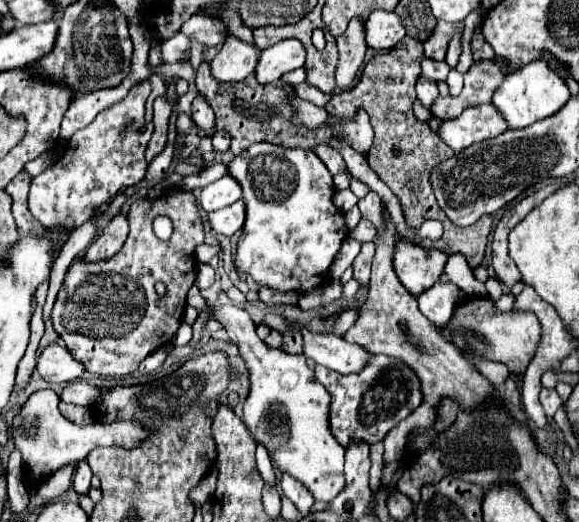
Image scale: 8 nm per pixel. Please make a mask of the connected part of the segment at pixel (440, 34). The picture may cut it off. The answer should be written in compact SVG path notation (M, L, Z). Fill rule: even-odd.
M439 21L433 35L423 43L424 55L436 61L443 61L447 53L449 39L457 31L463 31L463 29L465 29L463 21L459 21L459 23Z

